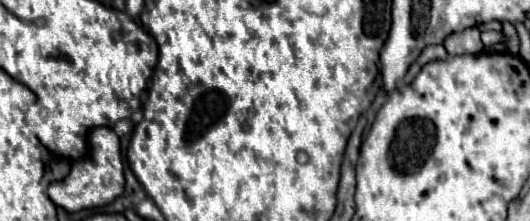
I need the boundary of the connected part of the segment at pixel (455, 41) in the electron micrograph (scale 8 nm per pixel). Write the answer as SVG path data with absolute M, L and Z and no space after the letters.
M467 28L465 32L451 34L445 40L443 46L447 48L447 52L451 56L457 56L457 54L479 54L483 50L483 44L481 44L477 28Z

